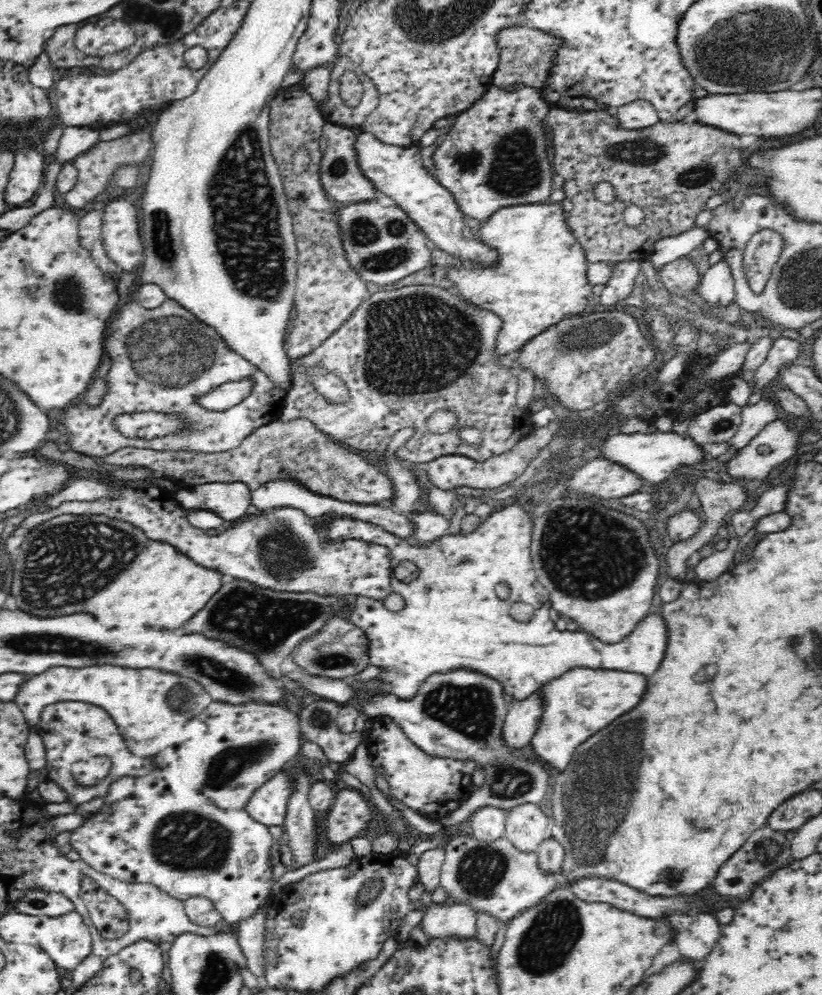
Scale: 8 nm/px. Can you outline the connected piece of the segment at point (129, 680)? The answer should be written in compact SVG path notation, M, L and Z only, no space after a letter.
M92 666L82 670L50 668L50 672L25 679L14 701L24 711L30 732L34 732L49 704L69 700L91 702L106 709L116 719L130 750L136 755L153 757L171 746L166 726L172 724L172 718L182 714L188 714L188 719L198 716L213 701L208 691L190 678L154 668L132 670L112 666Z

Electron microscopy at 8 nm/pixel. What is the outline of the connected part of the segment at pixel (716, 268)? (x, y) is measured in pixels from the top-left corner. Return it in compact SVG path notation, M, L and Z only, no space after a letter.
M723 257L706 270L702 276L700 293L710 303L728 304L735 297L735 269Z

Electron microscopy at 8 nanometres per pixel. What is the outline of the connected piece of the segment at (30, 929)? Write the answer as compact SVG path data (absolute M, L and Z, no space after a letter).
M76 911L52 918L46 915L30 915L24 920L22 936L28 942L36 942L60 966L60 968L73 972L82 963L86 956L92 952L91 932L83 921L82 915Z

